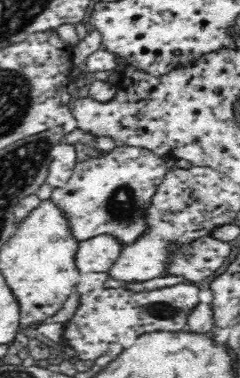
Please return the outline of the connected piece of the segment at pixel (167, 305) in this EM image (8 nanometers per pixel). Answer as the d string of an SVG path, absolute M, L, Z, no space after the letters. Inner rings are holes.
M184 281L170 287L132 291L125 287L91 289L79 297L71 319L63 323L65 345L77 351L78 359L96 360L103 355L117 359L146 333L183 331L189 313L199 303L199 287Z

